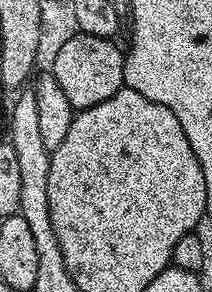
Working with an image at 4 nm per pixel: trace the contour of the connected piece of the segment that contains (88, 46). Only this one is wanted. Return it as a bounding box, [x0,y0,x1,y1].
[50,32,125,110]

